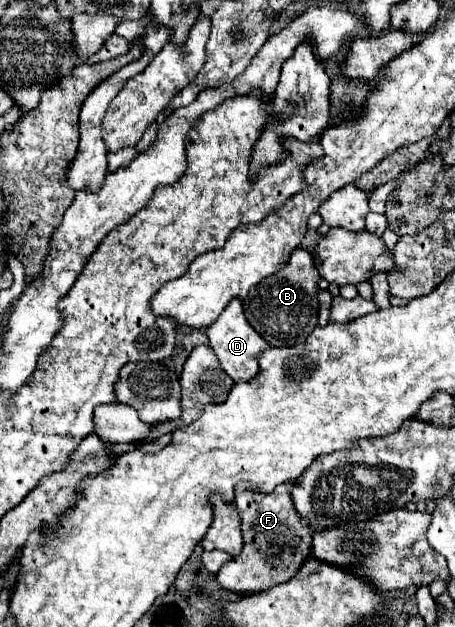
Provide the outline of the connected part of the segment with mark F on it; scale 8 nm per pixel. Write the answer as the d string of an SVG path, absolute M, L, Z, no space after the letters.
M285 482L277 486L277 490L273 490L271 494L255 494L255 492L247 494L243 486L237 488L235 504L239 508L239 516L243 524L241 528L243 528L245 546L239 556L231 558L215 574L221 588L231 590L235 594L269 590L293 578L295 570L299 570L305 556L309 556L311 534L309 530L305 530L305 522L297 518L297 512L293 510L293 502L289 502L289 486L293 486L293 482Z

